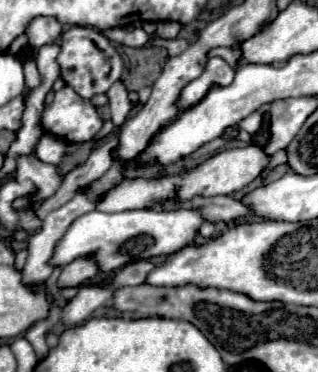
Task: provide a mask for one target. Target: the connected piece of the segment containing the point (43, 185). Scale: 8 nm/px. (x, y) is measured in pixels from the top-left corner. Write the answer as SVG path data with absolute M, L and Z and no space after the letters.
M32 155L18 157L18 179L22 179L22 177L30 179L38 187L36 197L32 197L34 201L52 197L62 183L62 177L58 175L54 165L46 165L46 163L38 161L36 157L32 159Z

